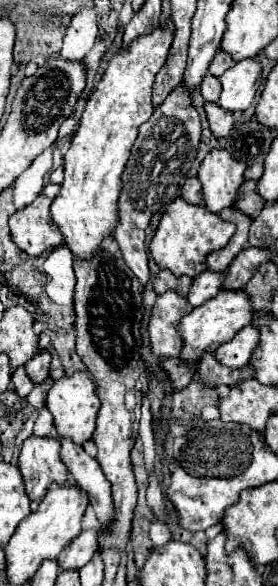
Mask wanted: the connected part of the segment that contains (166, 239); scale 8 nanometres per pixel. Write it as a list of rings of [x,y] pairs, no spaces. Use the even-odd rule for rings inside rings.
[[[177,197],[161,215],[161,221],[155,229],[155,235],[149,243],[149,255],[161,269],[169,269],[173,275],[197,277],[207,269],[205,259],[211,251],[217,251],[227,245],[231,235],[235,233],[235,225],[231,221],[223,221],[217,215],[209,213],[203,205],[189,205],[181,197]]]

